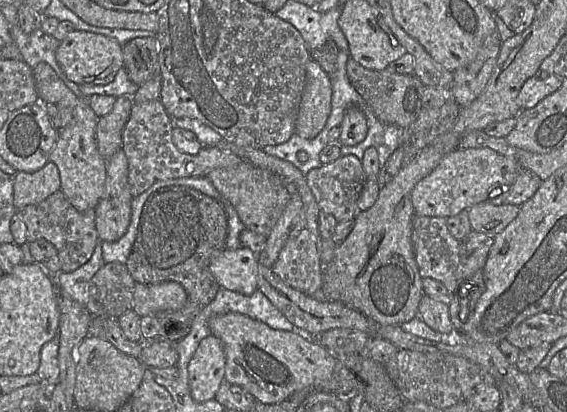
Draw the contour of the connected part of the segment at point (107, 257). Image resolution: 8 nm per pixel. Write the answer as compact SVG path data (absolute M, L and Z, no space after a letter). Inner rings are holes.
M132 201L131 222L126 233L115 242L103 241L102 256L105 263L119 262L126 264L134 242L138 229L140 229L141 212L145 204L135 203Z

